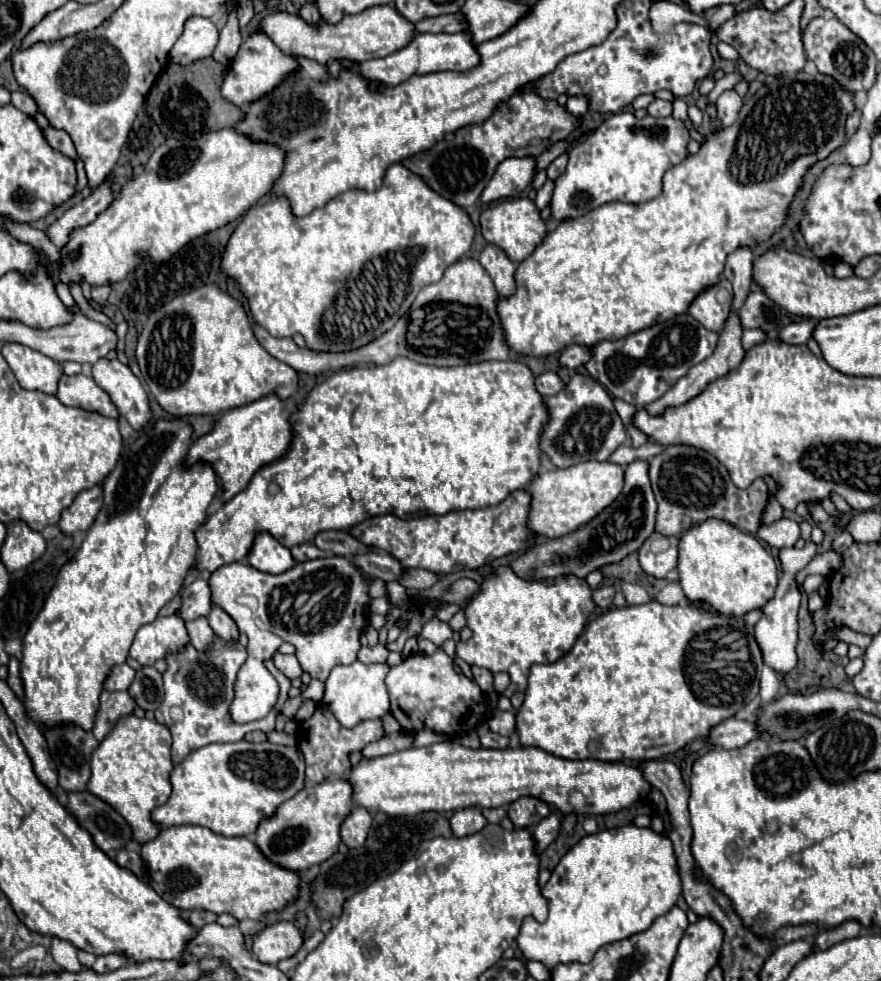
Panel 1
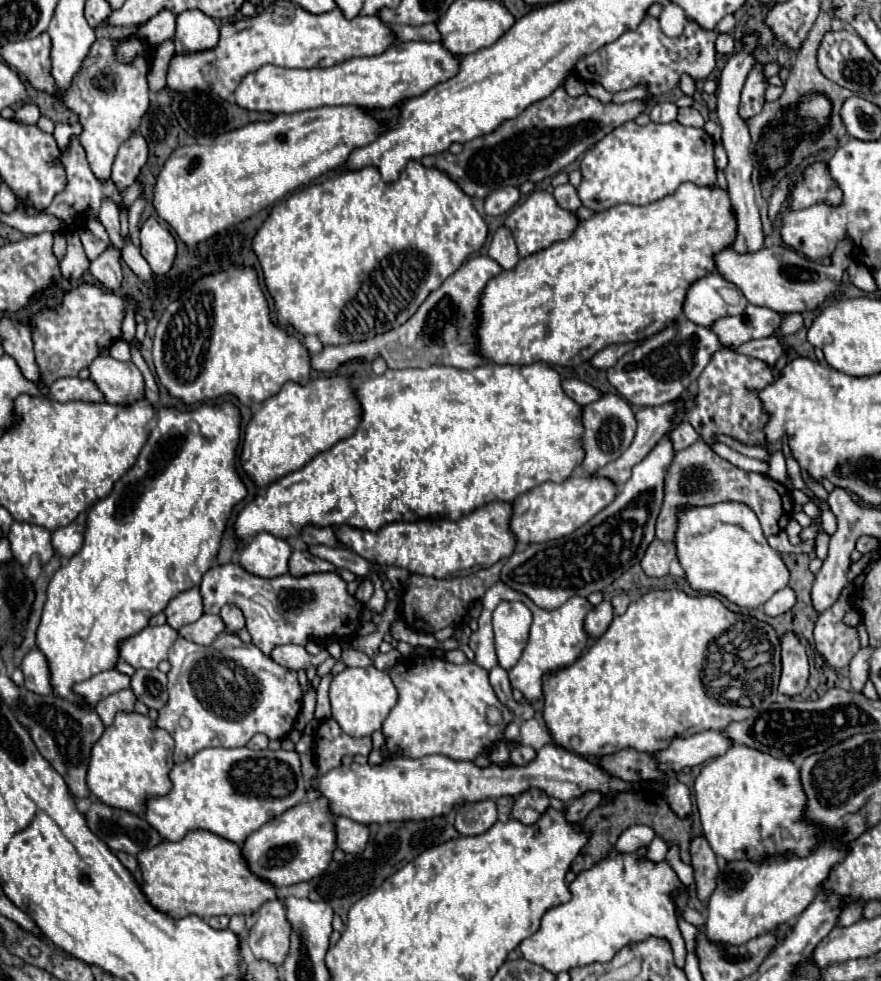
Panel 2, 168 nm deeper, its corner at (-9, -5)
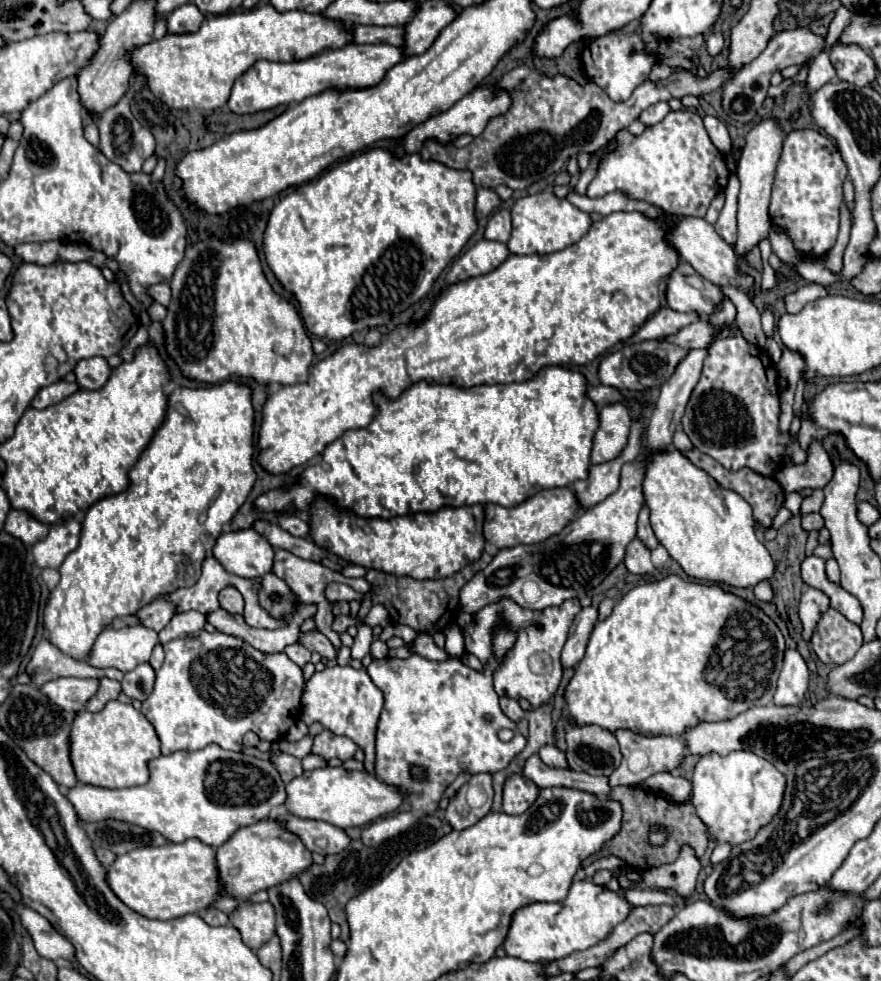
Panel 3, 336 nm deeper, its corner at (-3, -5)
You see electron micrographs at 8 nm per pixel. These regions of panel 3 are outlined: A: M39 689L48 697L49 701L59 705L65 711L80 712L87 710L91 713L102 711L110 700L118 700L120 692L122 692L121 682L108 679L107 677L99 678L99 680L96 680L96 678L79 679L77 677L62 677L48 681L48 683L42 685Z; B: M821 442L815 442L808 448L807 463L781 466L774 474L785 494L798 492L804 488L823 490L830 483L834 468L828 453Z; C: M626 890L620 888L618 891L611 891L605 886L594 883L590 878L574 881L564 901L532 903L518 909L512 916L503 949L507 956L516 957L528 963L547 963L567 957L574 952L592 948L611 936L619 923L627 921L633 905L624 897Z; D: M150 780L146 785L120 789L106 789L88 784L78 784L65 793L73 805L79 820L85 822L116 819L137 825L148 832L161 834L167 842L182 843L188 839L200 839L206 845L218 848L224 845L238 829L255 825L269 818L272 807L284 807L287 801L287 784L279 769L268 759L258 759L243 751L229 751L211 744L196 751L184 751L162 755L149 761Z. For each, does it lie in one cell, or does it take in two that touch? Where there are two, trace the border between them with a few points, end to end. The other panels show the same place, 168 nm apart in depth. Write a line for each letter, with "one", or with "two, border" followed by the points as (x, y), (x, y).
A: two, border (99, 680), (97, 691), (87, 701), (85, 709)
B: one
C: one
D: one

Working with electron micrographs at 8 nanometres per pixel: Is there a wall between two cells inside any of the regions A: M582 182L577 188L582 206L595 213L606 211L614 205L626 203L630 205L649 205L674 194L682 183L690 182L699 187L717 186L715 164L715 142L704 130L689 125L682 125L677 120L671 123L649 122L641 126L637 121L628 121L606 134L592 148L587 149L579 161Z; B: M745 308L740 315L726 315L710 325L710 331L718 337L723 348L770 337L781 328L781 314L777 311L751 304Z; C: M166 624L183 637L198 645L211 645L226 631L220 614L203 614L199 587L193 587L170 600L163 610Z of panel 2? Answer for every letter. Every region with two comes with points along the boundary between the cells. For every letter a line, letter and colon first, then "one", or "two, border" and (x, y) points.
A: one
B: one
C: two, border (202, 613), (196, 620), (184, 624), (177, 630)

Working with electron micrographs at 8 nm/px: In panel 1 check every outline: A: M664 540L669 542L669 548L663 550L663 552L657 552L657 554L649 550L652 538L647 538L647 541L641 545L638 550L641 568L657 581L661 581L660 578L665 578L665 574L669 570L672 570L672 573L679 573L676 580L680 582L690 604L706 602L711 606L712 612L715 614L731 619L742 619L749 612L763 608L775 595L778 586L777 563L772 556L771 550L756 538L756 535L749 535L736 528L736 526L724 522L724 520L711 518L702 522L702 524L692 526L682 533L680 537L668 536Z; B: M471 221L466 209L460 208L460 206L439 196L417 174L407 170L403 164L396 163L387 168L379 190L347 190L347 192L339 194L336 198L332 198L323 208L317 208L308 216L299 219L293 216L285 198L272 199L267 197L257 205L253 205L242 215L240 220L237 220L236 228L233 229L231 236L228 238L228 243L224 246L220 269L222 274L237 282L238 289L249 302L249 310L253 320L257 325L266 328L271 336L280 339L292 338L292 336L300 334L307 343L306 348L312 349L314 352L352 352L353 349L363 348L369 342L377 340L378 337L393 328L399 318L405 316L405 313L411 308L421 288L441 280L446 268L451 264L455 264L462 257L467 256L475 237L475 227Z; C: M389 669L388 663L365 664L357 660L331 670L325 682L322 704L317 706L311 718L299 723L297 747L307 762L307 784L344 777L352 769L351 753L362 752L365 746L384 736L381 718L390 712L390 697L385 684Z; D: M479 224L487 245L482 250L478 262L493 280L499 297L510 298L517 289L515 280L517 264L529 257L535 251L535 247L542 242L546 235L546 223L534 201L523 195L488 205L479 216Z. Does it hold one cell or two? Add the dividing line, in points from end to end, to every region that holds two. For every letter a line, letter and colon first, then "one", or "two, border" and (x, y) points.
A: two, border (680, 537), (677, 545), (678, 560), (675, 571)
B: one
C: two, border (321, 704), (346, 727), (352, 727), (364, 719), (380, 719)
D: two, border (487, 243), (495, 244), (516, 264)

